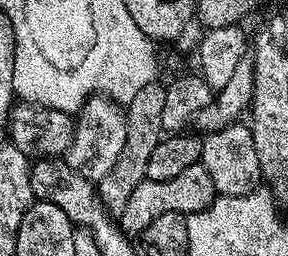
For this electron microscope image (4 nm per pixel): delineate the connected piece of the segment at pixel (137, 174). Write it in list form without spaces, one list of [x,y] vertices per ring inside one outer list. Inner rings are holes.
[[[163,83],[147,84],[130,98],[126,105],[126,146],[122,146],[122,154],[118,154],[118,162],[114,162],[114,170],[106,174],[106,178],[98,181],[100,197],[110,215],[119,218],[122,210],[126,210],[128,200],[134,189],[146,178],[146,165],[150,162],[150,154],[154,154],[154,146],[165,135],[162,126],[162,110],[166,103],[166,87]]]

